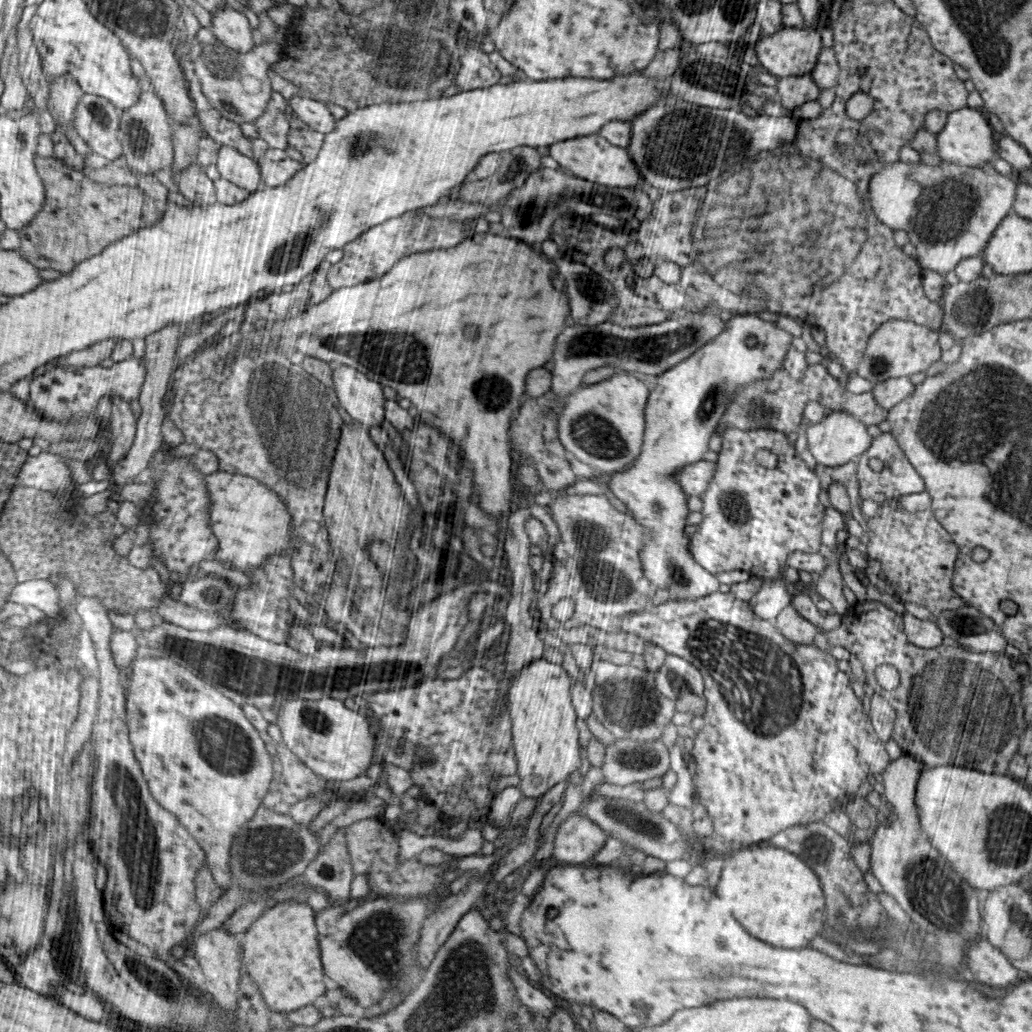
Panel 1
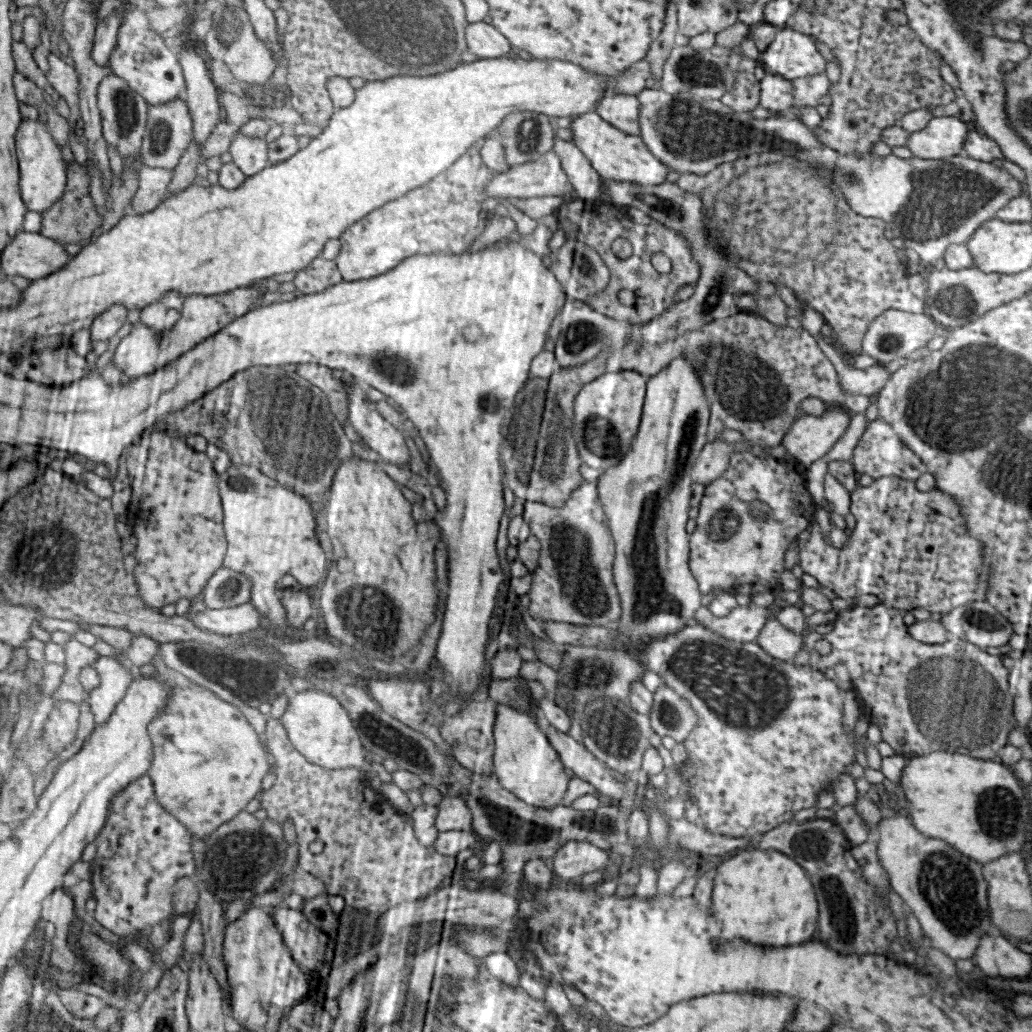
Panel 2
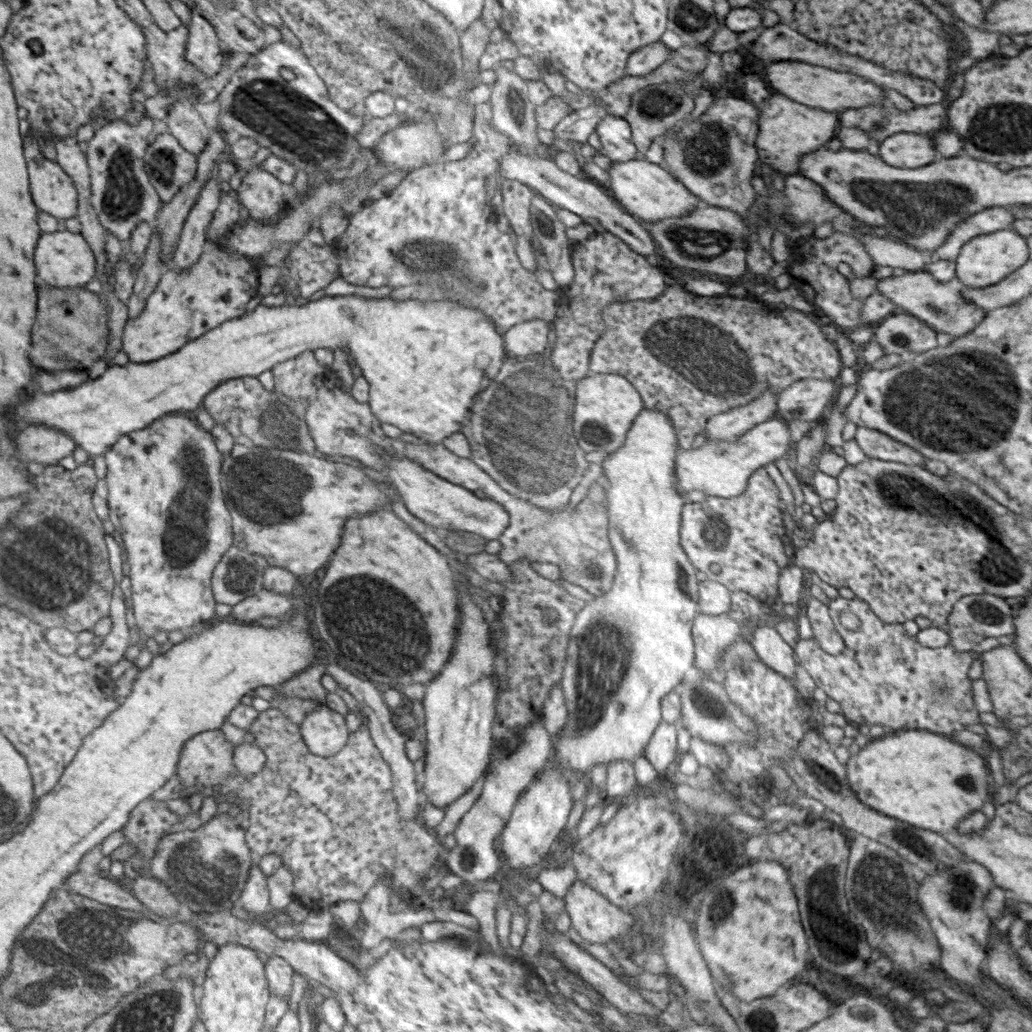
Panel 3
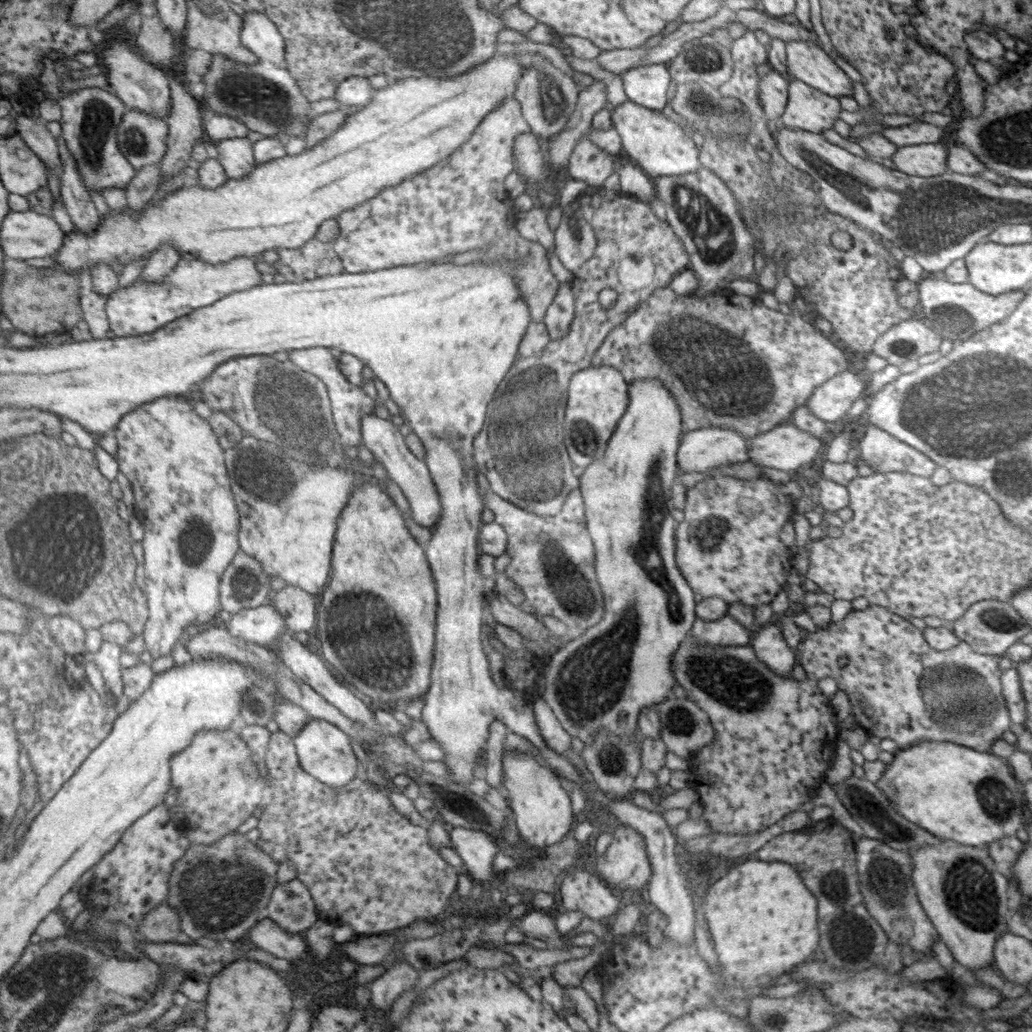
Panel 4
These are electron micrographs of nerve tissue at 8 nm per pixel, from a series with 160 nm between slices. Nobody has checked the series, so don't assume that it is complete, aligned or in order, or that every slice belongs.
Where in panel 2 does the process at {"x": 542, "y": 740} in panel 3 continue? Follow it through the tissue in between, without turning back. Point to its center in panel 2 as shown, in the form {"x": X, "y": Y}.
{"x": 453, "y": 815}

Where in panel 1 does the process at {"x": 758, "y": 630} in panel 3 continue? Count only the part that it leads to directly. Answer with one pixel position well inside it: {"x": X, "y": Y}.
{"x": 793, "y": 627}

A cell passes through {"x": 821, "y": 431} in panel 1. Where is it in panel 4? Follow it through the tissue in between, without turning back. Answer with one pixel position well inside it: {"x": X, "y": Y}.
{"x": 784, "y": 449}

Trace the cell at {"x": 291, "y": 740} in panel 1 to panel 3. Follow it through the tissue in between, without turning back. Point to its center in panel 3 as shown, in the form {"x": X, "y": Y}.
{"x": 326, "y": 733}

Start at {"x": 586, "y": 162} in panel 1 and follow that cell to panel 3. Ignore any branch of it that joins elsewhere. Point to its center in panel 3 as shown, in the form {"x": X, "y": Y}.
{"x": 644, "y": 189}

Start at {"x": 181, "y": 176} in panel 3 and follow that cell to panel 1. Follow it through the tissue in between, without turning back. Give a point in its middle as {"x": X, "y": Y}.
{"x": 146, "y": 131}

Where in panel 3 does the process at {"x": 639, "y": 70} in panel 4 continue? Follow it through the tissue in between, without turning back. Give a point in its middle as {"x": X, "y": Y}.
{"x": 613, "y": 132}

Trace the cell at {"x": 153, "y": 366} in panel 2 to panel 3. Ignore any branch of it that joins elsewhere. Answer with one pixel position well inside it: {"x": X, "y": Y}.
{"x": 189, "y": 303}

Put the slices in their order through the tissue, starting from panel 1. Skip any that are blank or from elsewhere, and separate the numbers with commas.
1, 2, 4, 3

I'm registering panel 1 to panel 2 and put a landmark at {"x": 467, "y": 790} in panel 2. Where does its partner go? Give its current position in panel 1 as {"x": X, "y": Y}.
{"x": 481, "y": 791}

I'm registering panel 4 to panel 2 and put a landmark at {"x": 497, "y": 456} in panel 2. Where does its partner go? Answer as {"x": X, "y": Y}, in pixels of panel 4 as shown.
{"x": 487, "y": 457}

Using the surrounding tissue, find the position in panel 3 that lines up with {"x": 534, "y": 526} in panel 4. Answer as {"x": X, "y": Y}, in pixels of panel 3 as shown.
{"x": 546, "y": 505}

